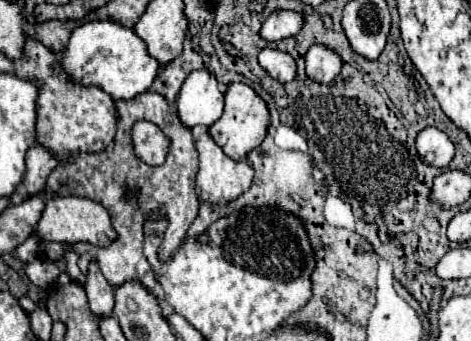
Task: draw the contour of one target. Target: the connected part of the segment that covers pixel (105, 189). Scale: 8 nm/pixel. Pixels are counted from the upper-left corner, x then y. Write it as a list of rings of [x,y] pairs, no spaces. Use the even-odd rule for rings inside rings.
[[[144,92],[130,100],[114,100],[116,104],[116,138],[114,146],[102,152],[94,154],[74,154],[66,160],[62,160],[60,166],[56,166],[46,182],[46,192],[50,196],[84,196],[98,204],[102,204],[110,218],[112,226],[118,232],[116,242],[112,242],[108,248],[98,248],[92,244],[72,244],[74,250],[80,254],[80,270],[86,274],[90,258],[96,258],[100,264],[102,274],[112,286],[118,286],[126,280],[138,280],[144,272],[150,270],[148,260],[142,254],[142,224],[144,216],[150,212],[156,212],[158,208],[164,210],[164,214],[170,220],[170,226],[164,234],[162,244],[162,258],[168,258],[178,244],[184,240],[190,224],[194,222],[200,206],[200,198],[194,188],[196,172],[198,172],[198,150],[192,138],[192,130],[186,130],[182,126],[182,120],[178,118],[178,112],[172,104],[162,98],[162,94]],[[136,120],[150,120],[156,126],[162,128],[162,132],[172,140],[170,152],[166,156],[166,162],[162,166],[148,166],[142,160],[138,160],[132,152],[132,140],[130,140],[130,128]]]

